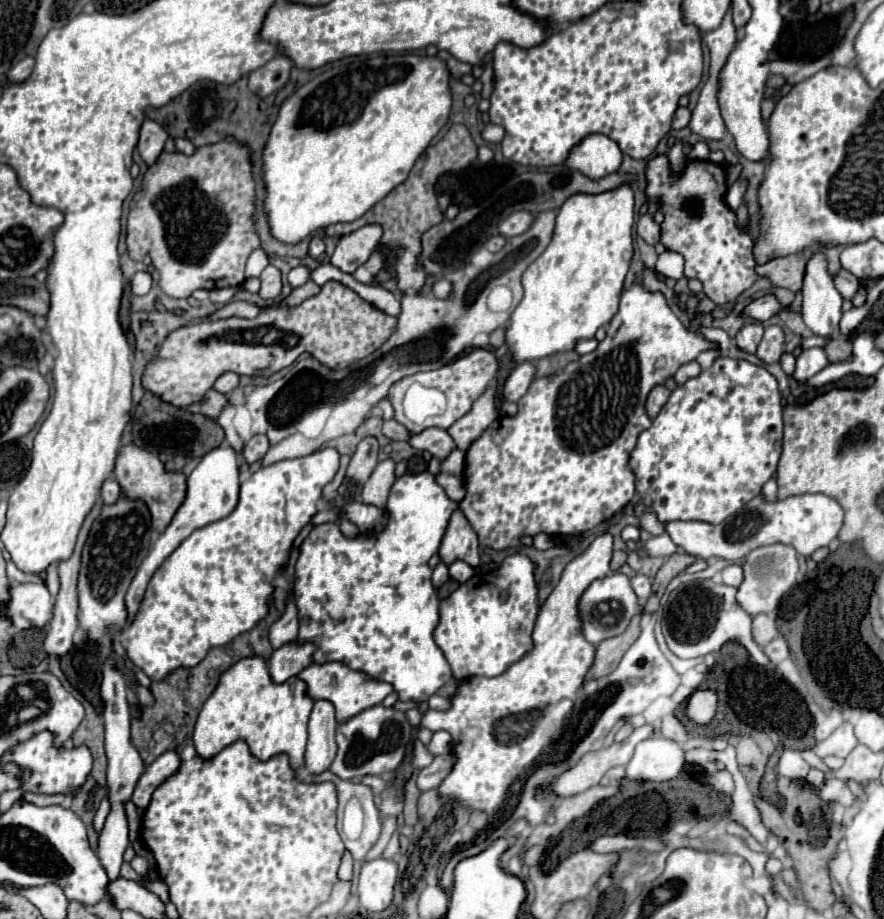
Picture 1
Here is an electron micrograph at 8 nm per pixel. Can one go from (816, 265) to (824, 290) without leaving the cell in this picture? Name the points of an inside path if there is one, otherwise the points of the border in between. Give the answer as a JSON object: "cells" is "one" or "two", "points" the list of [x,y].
{"cells":"one","points":[[820,278]]}

